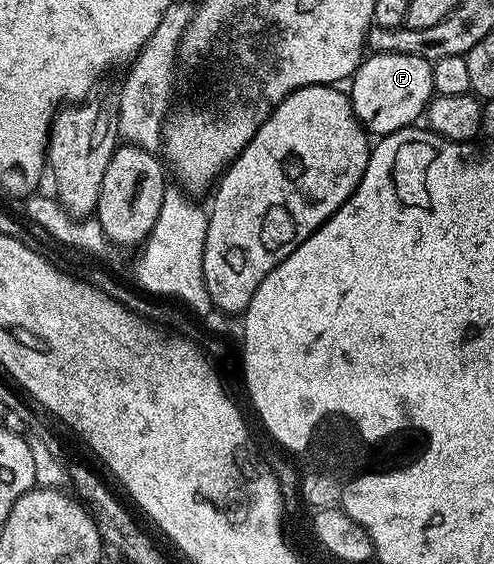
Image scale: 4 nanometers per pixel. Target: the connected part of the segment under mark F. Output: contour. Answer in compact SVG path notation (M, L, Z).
M398 52L369 53L352 74L350 84L352 107L364 129L372 136L393 134L419 123L434 97L432 63L422 56Z

